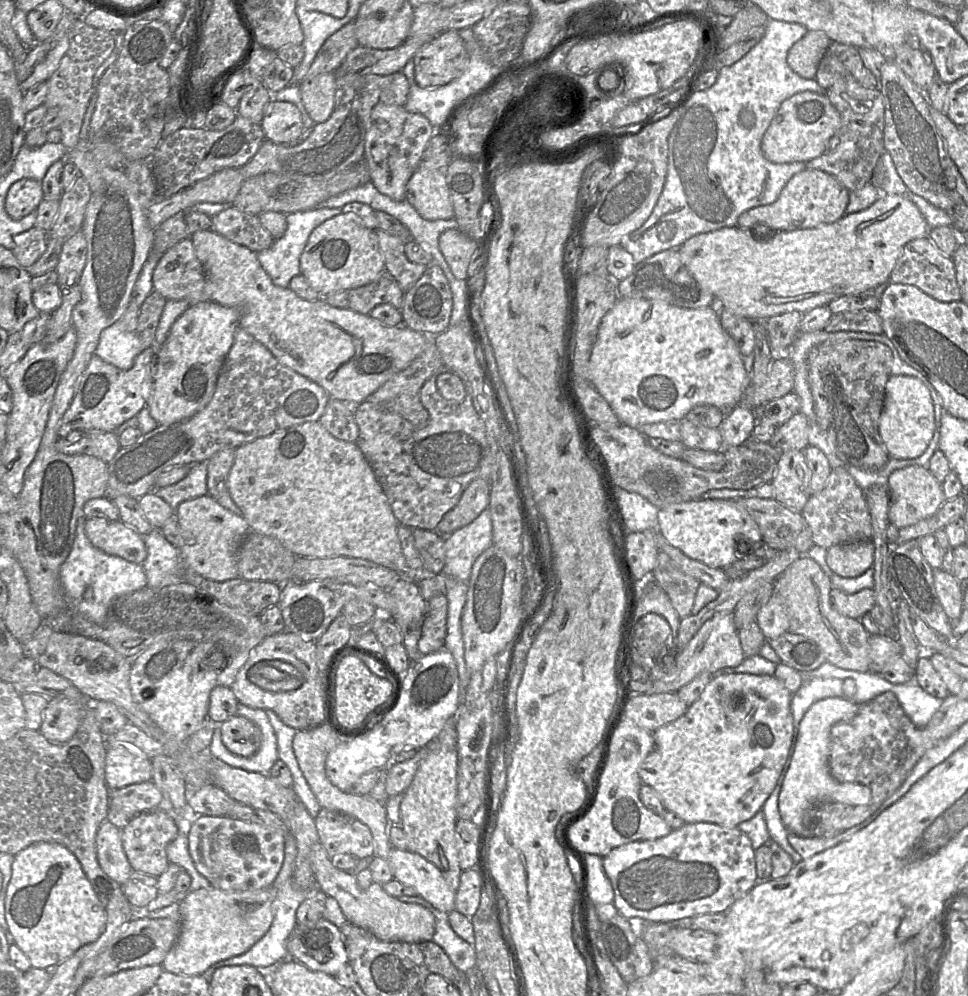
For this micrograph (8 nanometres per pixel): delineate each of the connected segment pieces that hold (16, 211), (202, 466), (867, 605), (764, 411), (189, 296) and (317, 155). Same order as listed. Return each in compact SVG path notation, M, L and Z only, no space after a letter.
M22 178L13 183L5 198L5 211L14 220L20 220L37 210L43 200L41 181Z
M206 462L191 465L187 476L179 482L151 492L166 501L175 512L180 503L207 494Z
M837 588L831 590L834 608L843 616L860 620L877 604L874 589L863 589L847 594Z
M793 391L753 409L756 423L781 425L800 412L800 397Z
M190 237L182 239L161 256L152 274L152 284L153 290L166 300L185 300L190 305L208 300L204 292L205 269L196 256Z
M402 71L385 76L376 74L337 75L335 108L330 118L323 123L315 124L307 139L296 145L277 144L265 139L257 153L239 168L245 181L232 206L254 215L266 211L290 214L317 208L332 196L370 182L371 177L365 161L365 143L372 110L379 103L405 106L409 92L410 85Z

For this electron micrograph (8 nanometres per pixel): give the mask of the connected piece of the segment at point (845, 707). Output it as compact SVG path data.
M829 697L813 703L804 714L790 768L785 776L778 797L779 812L783 824L790 833L810 837L809 816L811 809L820 802L840 802L860 806L867 805L872 796L871 789L861 783L841 783L834 779L829 769L830 730L841 721L852 719L859 705L846 697Z

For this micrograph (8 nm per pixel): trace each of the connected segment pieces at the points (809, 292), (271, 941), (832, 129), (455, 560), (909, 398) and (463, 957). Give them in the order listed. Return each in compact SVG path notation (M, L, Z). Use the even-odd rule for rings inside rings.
M882 194L880 198L870 207L863 211L845 214L836 222L820 225L815 228L794 230L789 232L778 232L769 240L756 240L751 235L738 226L723 227L707 233L702 233L689 238L679 248L681 260L689 273L697 282L721 303L722 307L728 308L733 313L745 316L753 321L764 321L768 318L791 311L799 311L804 314L816 307L828 305L831 301L846 295L857 295L862 292L874 291L878 287L890 281L891 272L901 255L904 246L915 239L928 237L930 227L922 216L917 206L906 197L906 195Z
M286 834L285 846L284 846L284 862L281 870L278 873L272 886L277 889L277 896L272 904L273 921L268 932L261 938L251 949L239 956L220 961L210 967L201 976L206 980L206 976L211 972L222 967L234 967L234 966L250 966L264 972L269 972L280 962L288 958L287 955L287 942L291 936L296 924L296 913L299 906L309 897L310 894L298 889L292 882L293 871L295 867L295 861L297 857L297 845L295 839Z
M810 91L797 93L779 106L761 141L764 157L776 164L808 162L819 157L840 127L837 110L826 95Z
M487 507L470 524L444 537L446 560L440 574L468 582L474 562L492 545L490 509Z
M905 375L889 377L879 432L890 458L913 459L925 452L935 432L935 418L933 401L923 382Z
M401 896L397 899L402 903L420 905L429 910L435 917L435 933L432 941L444 950L453 965L463 973L473 972L476 969L475 948L454 932L449 923L449 914L437 910L419 896Z

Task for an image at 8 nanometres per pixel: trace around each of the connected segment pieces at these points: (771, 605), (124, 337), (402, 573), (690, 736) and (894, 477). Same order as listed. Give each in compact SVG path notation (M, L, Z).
M773 593L757 615L757 624L767 641L789 631L789 621L780 596Z
M119 319L101 332L95 355L120 370L128 370L143 350L135 331L127 331L126 324Z
M319 421L306 422L287 429L282 429L266 437L255 439L235 449L233 465L229 472L227 492L241 511L241 516L247 521L250 531L277 539L286 549L297 557L335 558L351 557L369 560L387 567L397 573L399 578L418 584L427 576L426 571L416 571L410 568L403 556L401 544L397 535L398 521L396 520L388 499L376 476L356 443L346 442L335 438Z
M721 672L712 676L703 693L689 706L684 715L653 732L654 749L638 769L642 784L652 787L660 797L665 809L678 815L685 823L713 823L727 828L734 828L740 823L751 819L762 809L765 801L774 790L788 757L794 729L791 697L790 691L774 675L726 674Z
M913 465L893 471L888 478L890 494L889 523L899 529L913 525L935 514L947 501L942 484L939 483L928 468Z

